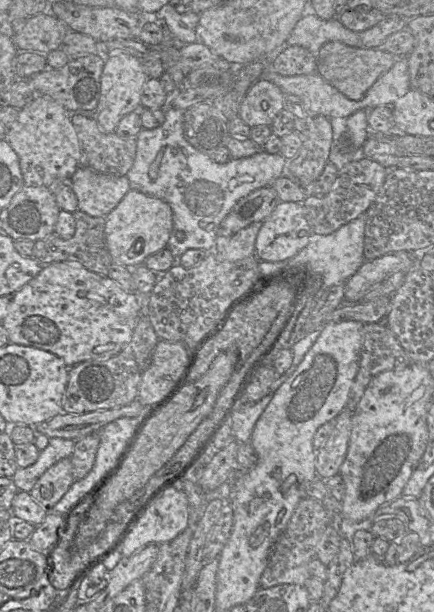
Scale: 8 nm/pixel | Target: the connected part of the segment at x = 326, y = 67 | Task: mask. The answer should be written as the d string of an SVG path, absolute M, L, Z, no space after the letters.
M341 42L326 43L317 55L318 73L351 100L360 100L396 62L397 57L378 48L355 48Z

